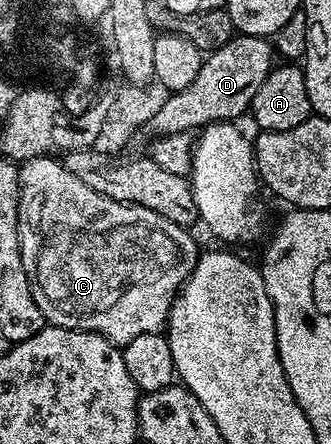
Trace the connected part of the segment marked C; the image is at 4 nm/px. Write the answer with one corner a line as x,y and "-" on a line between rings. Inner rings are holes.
58,158
28,159
22,164
20,172
22,202
24,204
39,203
39,235
43,238
43,248
35,259
35,267
33,263
33,290
44,320
53,327
92,331
120,349
126,347
129,341
133,341
133,337
141,337
145,333
162,332
167,326
167,319
171,316
171,307
175,303
175,298
180,295
187,284
187,279
194,273
195,266
199,263
201,247
195,244
194,237
187,232
190,230
184,224
169,221
161,217
161,213
153,213
153,209
138,207
135,203
113,201
97,193
76,172
68,169
64,164
63,168
55,159

